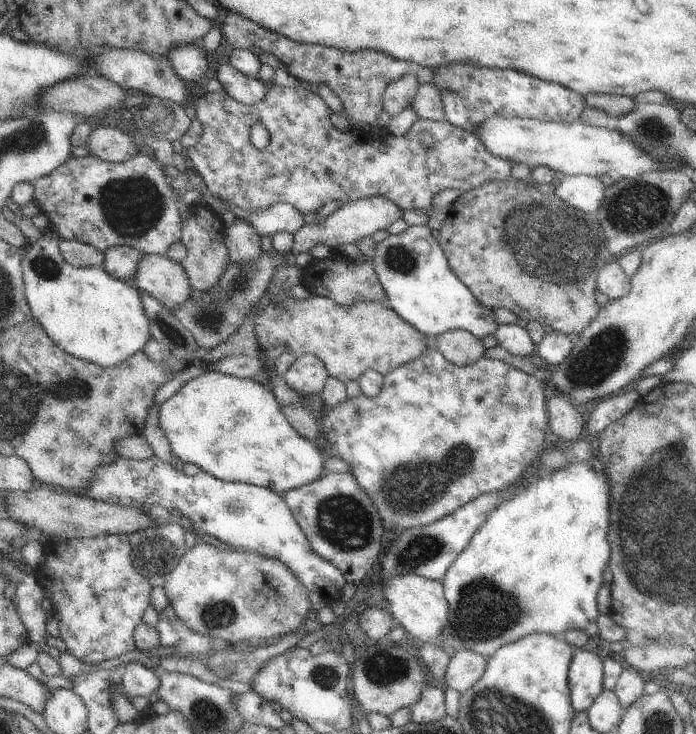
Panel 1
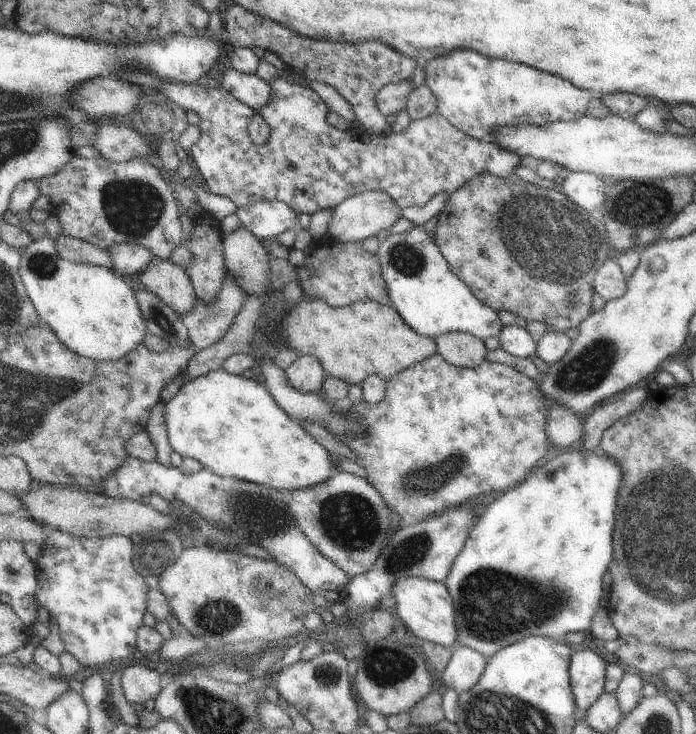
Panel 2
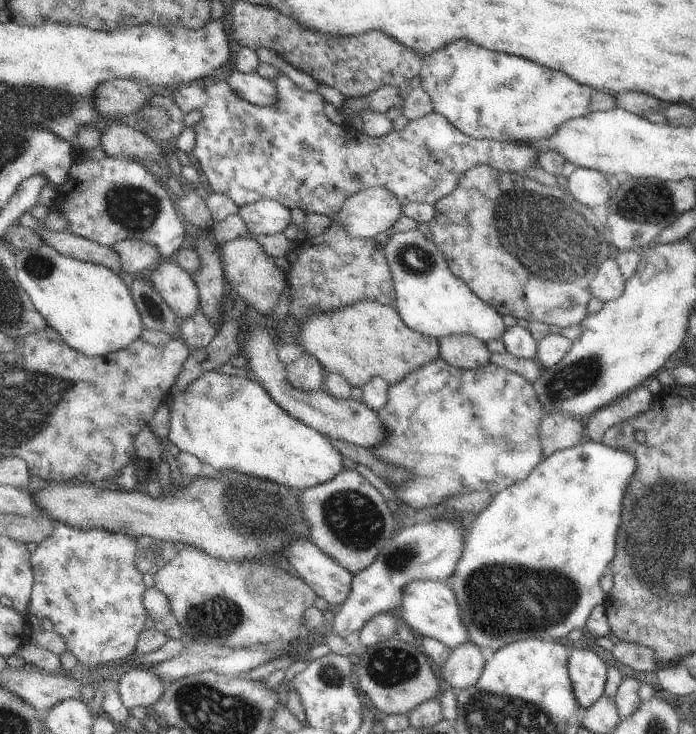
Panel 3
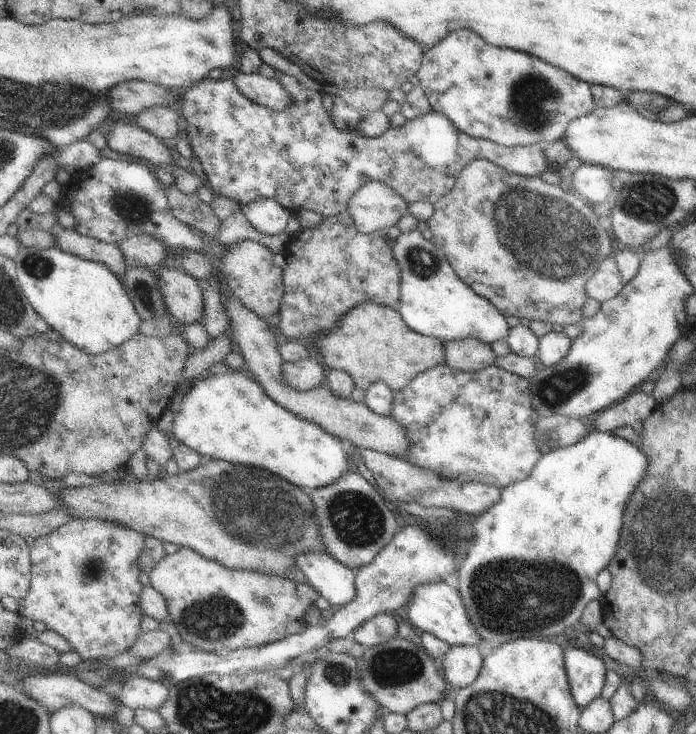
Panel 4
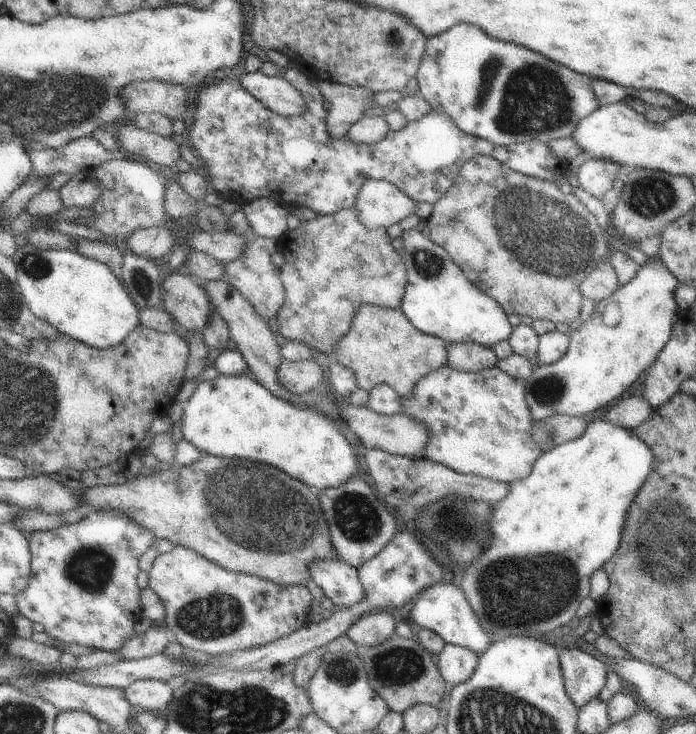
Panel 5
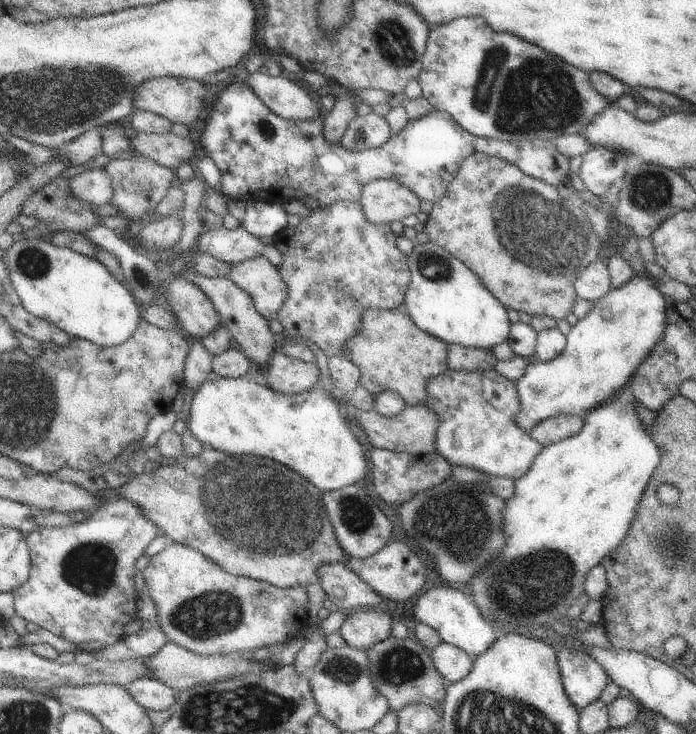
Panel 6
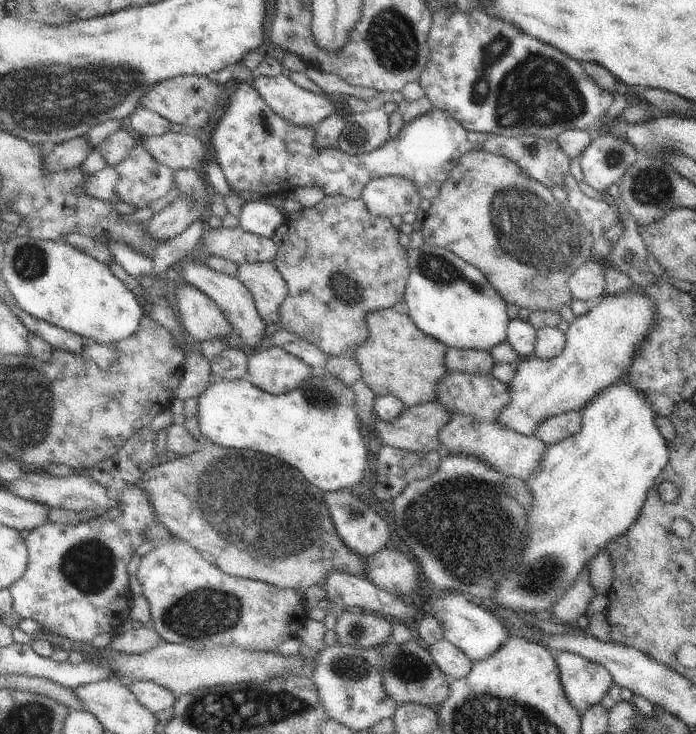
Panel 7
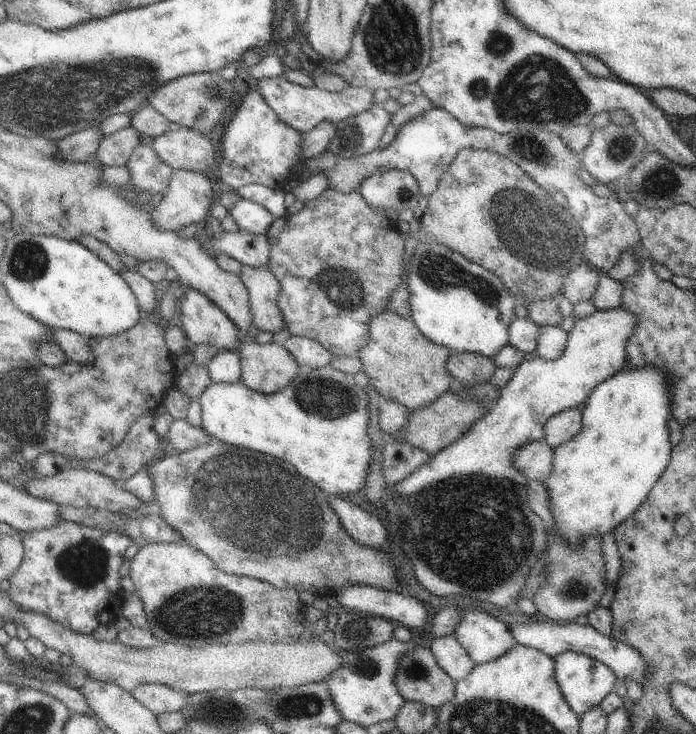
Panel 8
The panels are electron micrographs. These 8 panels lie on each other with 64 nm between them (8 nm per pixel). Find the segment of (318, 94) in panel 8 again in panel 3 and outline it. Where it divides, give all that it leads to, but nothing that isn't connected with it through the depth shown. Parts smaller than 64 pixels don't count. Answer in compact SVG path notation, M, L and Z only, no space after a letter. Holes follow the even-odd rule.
M239 71L232 72L232 75L226 78L227 84L230 89L235 91L236 95L239 95L242 99L260 107L270 107L277 104L277 87L275 82L269 79L264 79L255 73L242 73Z

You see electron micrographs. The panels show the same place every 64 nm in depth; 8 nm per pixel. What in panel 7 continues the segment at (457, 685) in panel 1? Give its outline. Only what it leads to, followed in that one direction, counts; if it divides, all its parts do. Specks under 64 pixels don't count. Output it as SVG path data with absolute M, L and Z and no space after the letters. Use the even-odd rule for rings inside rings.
M445 637L430 646L429 650L434 663L452 681L465 678L474 667L474 662L459 647L452 645L452 642L449 642Z

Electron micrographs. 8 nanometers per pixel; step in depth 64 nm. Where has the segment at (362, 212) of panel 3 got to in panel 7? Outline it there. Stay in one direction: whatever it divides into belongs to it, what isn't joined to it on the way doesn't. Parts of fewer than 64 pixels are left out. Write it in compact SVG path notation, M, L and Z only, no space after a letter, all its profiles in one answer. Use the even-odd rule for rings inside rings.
M386 176L384 178L373 179L363 186L361 197L366 203L366 208L372 216L378 218L391 218L394 214L402 216L406 212L416 213L420 209L422 197L416 192L416 187L412 184L412 180L406 180L402 176Z

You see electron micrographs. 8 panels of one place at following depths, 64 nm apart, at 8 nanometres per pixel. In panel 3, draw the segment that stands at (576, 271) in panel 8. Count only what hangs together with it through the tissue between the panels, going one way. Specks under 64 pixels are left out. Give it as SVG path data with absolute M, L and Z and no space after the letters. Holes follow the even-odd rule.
M614 258L602 262L594 279L590 282L589 290L592 297L606 303L619 298L625 290L625 281Z

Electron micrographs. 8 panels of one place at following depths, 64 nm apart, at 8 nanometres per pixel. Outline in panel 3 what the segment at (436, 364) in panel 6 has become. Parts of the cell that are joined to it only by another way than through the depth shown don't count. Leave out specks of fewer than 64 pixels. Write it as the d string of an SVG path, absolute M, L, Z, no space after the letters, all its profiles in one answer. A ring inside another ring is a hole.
M359 301L349 308L332 313L313 309L308 321L298 326L304 354L314 356L326 373L344 375L352 387L363 388L377 377L392 387L440 358L439 340L408 328L392 304Z

